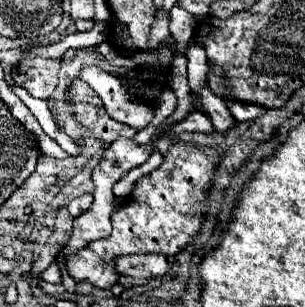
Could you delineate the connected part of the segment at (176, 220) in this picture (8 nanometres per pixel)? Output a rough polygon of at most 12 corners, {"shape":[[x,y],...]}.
{"shape":[[170,146],[112,234],[68,256],[70,276],[118,282],[114,256],[176,256],[204,220],[216,148]]}

